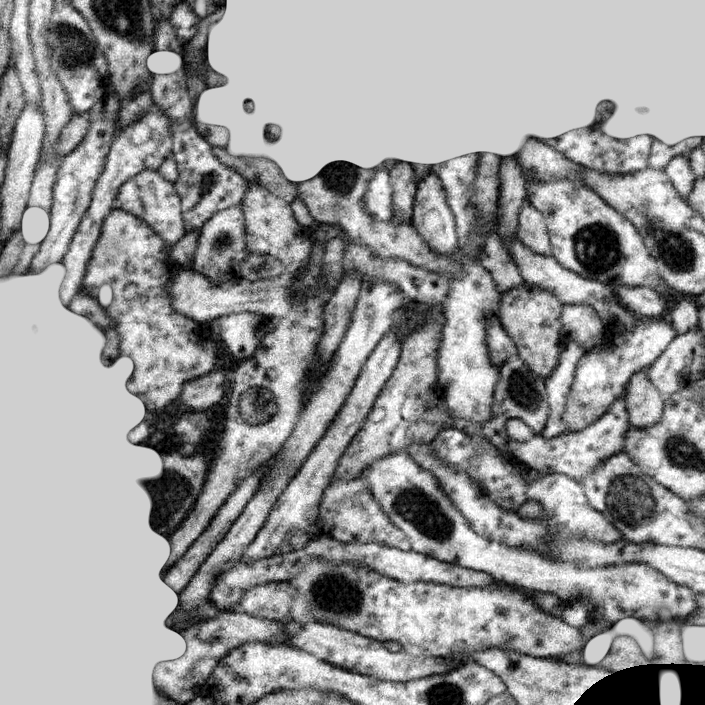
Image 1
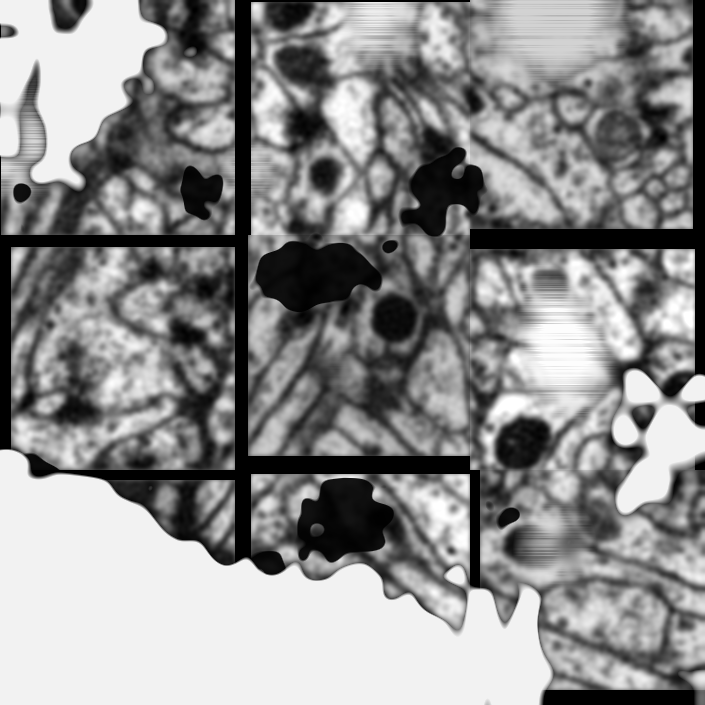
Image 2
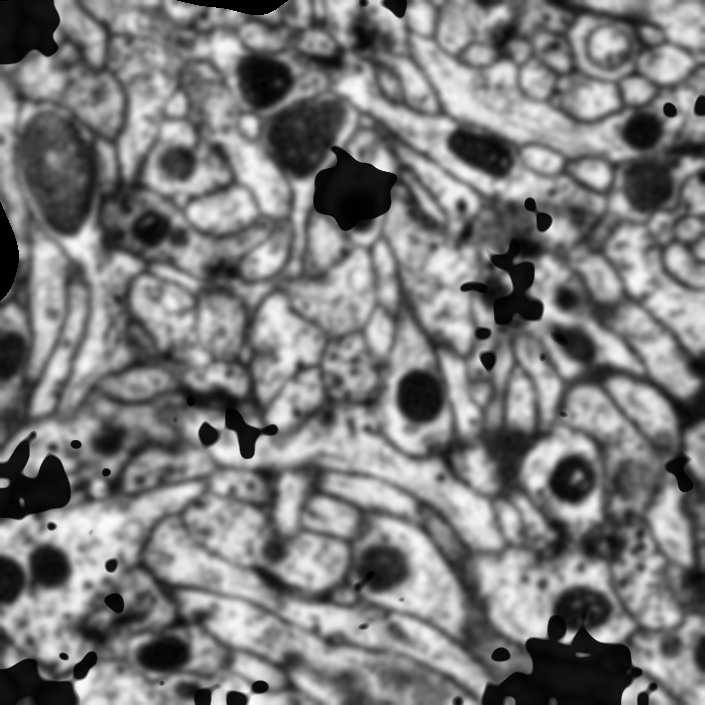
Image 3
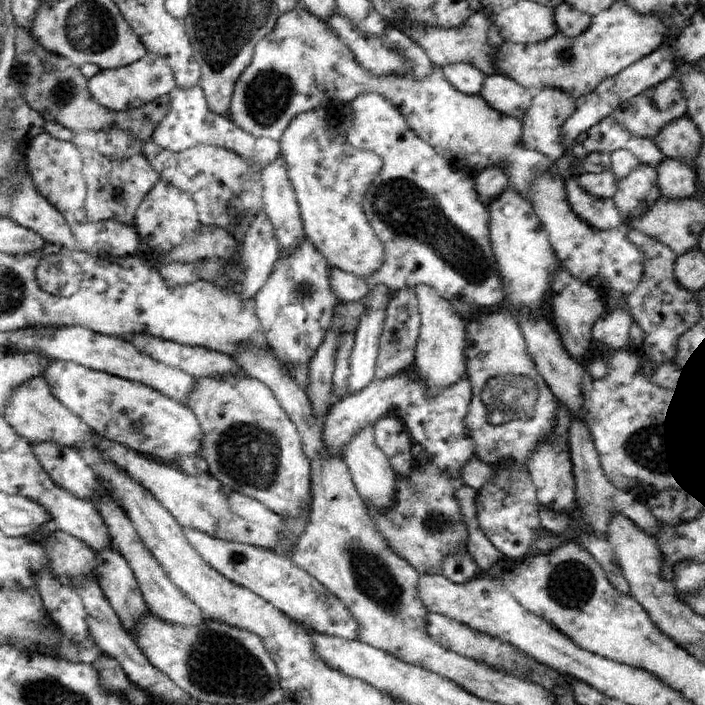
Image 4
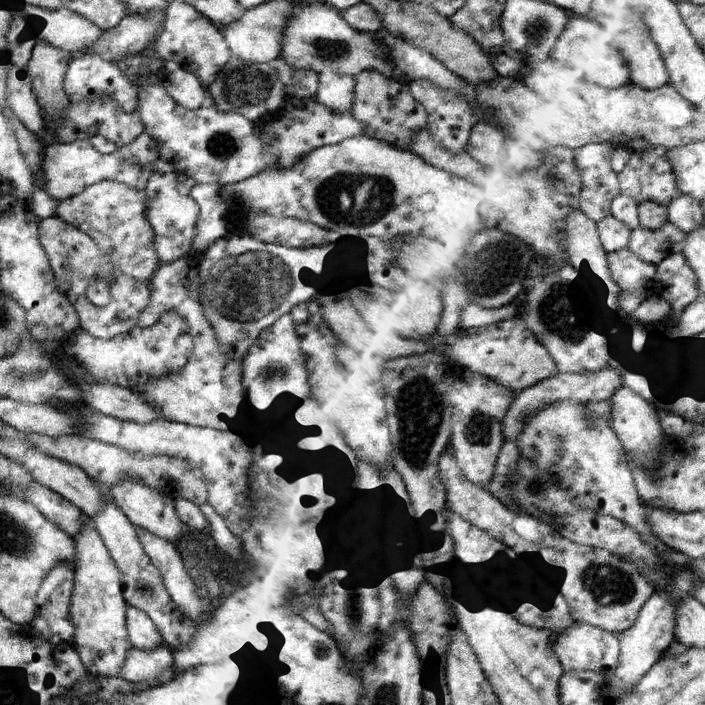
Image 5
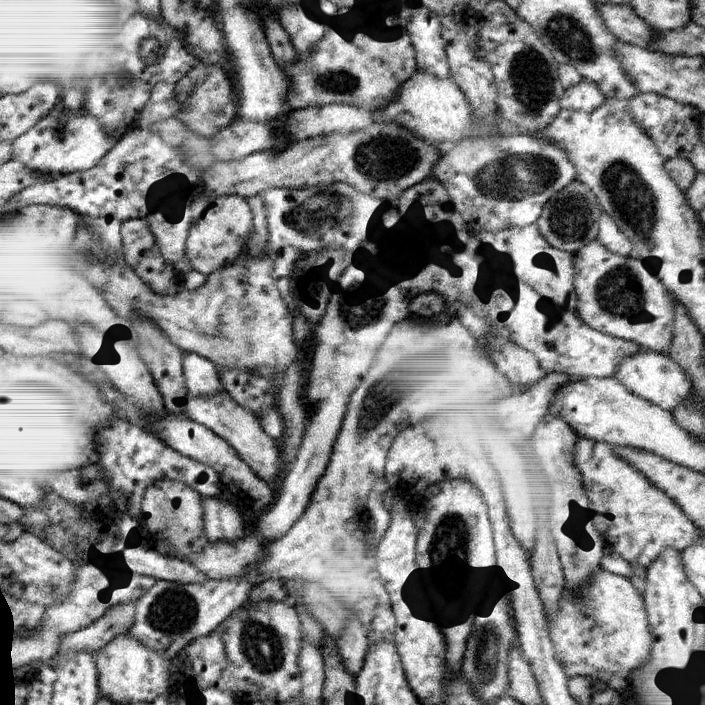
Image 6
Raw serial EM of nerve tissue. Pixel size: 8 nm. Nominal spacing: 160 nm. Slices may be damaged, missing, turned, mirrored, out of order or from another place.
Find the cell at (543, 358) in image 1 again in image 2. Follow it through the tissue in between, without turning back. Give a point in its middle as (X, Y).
(481, 363)

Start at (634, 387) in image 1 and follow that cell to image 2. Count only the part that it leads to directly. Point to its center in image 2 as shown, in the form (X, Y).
(593, 460)

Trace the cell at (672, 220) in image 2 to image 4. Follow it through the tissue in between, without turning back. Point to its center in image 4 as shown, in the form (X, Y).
(678, 224)

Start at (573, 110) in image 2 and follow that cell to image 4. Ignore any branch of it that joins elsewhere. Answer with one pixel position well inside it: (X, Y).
(505, 96)

